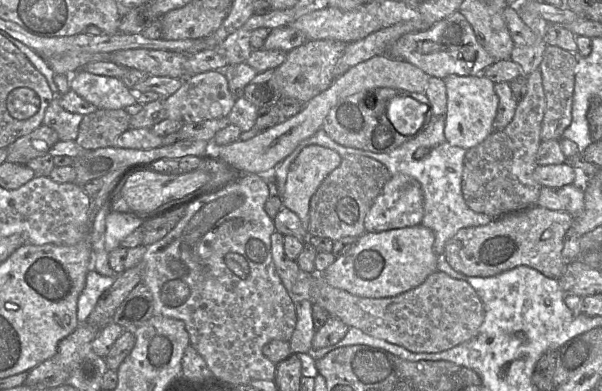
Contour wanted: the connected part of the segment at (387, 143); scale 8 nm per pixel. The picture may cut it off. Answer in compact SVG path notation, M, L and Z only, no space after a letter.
M373 88L340 100L328 113L324 131L338 144L375 153L389 153L414 136L405 136L396 131L387 114L390 100L397 95L407 95L425 106L425 128L433 118L431 104L425 94L411 93L393 88Z

